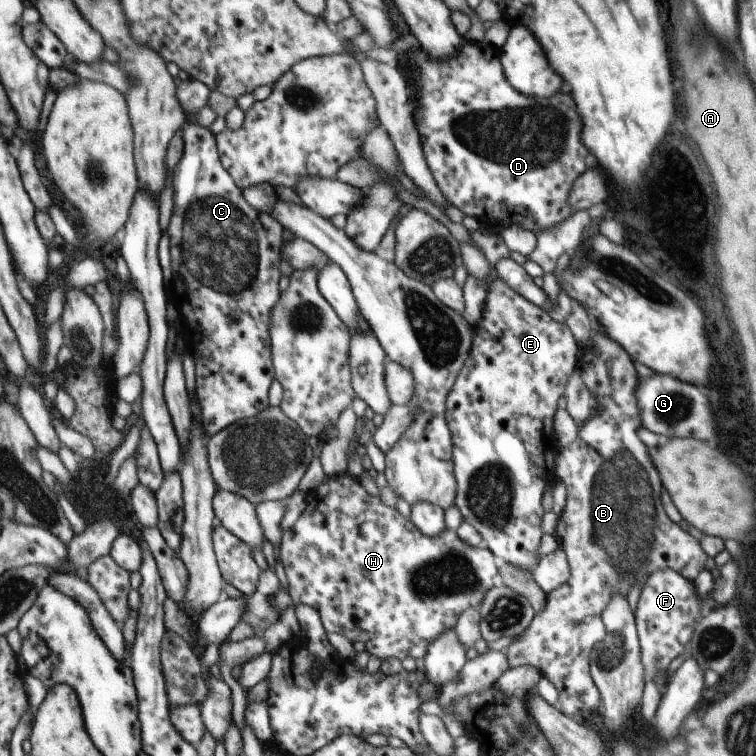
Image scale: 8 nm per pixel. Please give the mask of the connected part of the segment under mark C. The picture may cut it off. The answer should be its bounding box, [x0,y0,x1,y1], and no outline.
[166,123,283,437]

